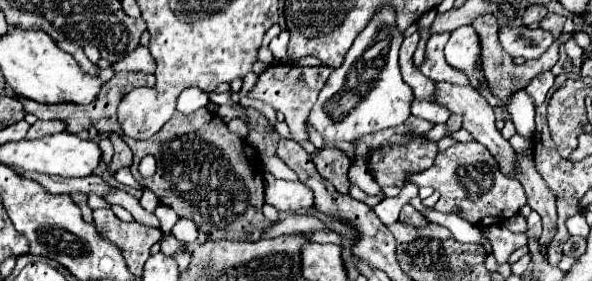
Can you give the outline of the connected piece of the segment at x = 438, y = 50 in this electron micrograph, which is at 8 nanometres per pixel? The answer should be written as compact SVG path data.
M448 31L430 35L428 45L426 45L426 61L422 63L420 71L432 81L448 81L452 85L470 85L470 79L462 71L450 67L444 59L444 46L448 37L450 37Z

